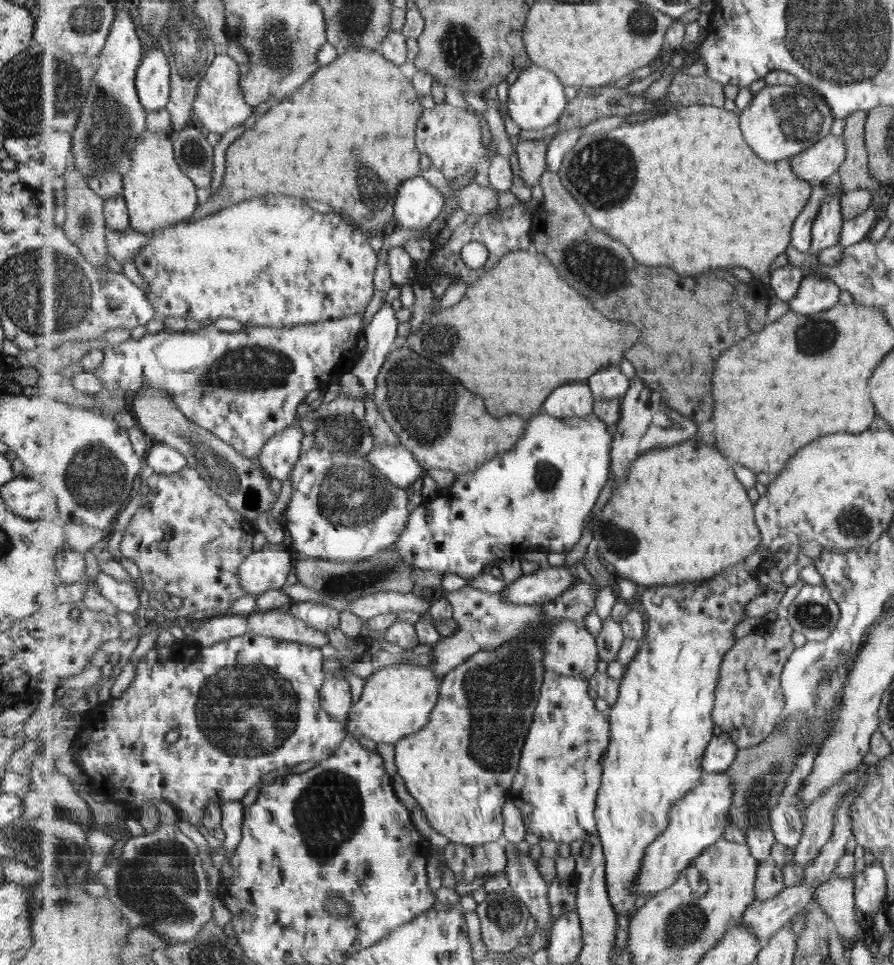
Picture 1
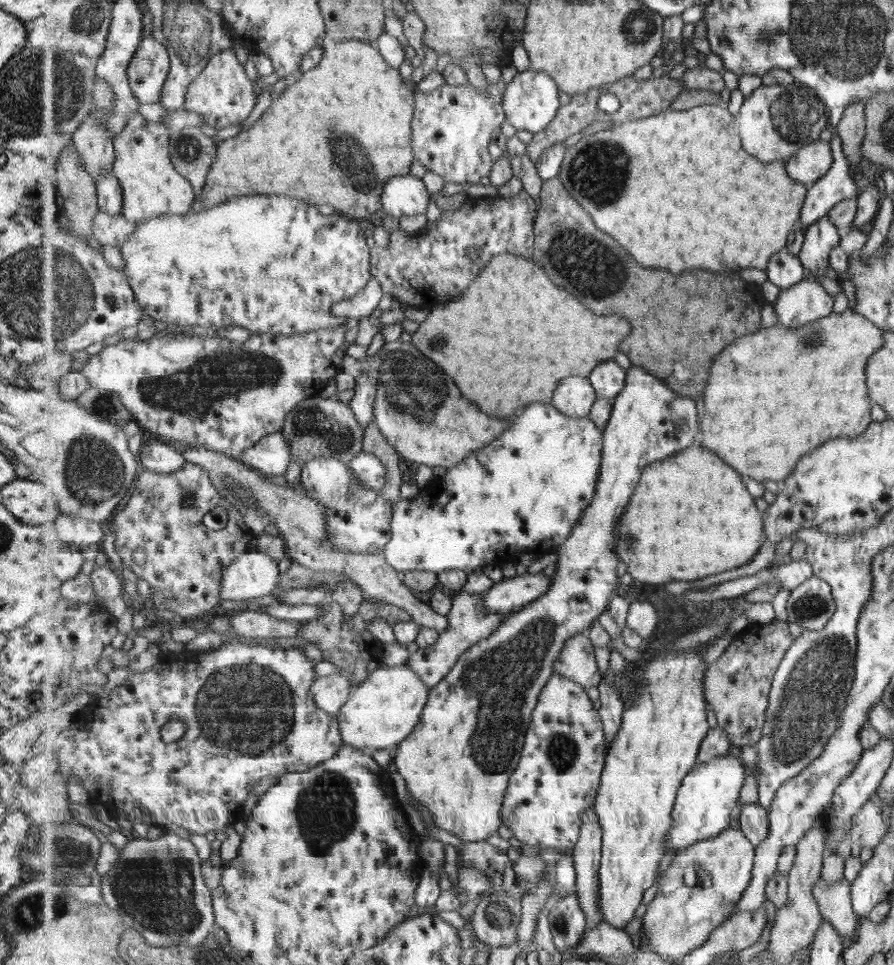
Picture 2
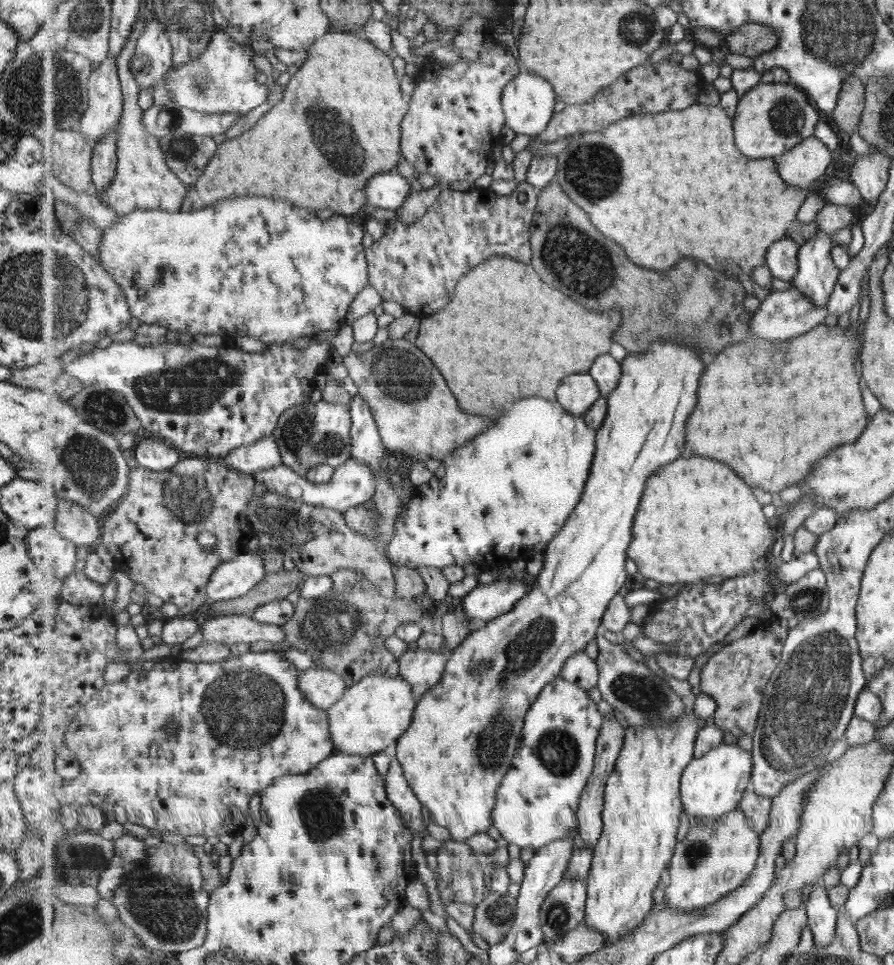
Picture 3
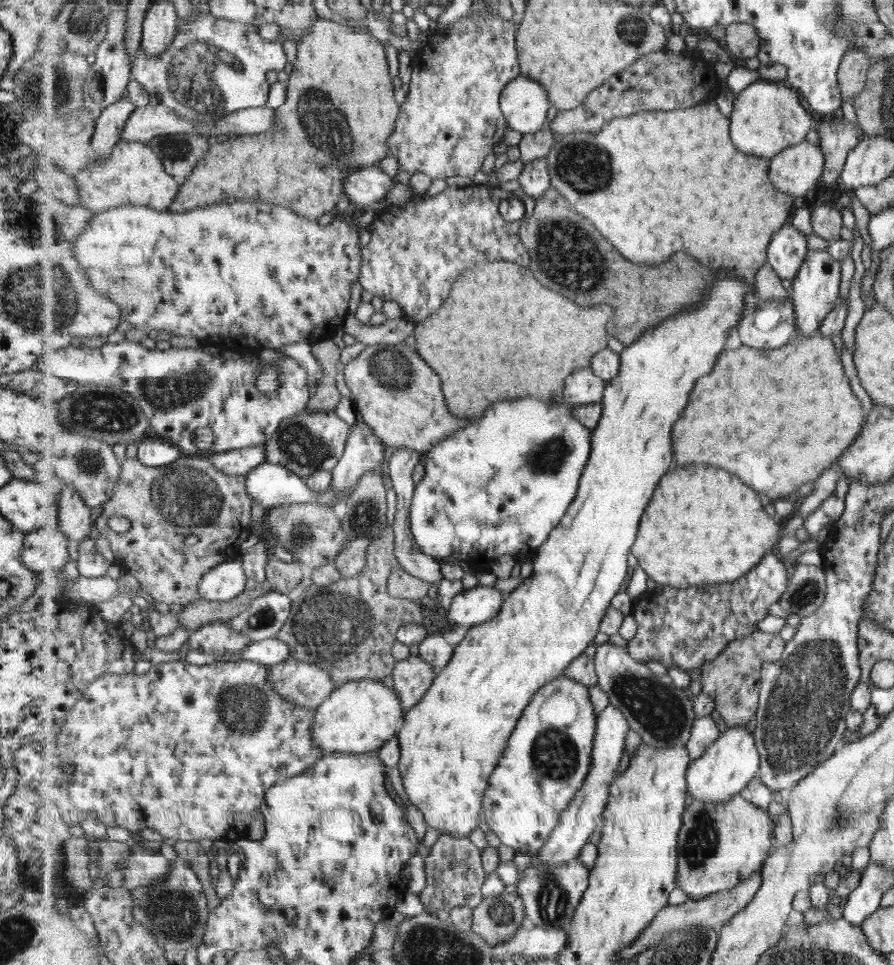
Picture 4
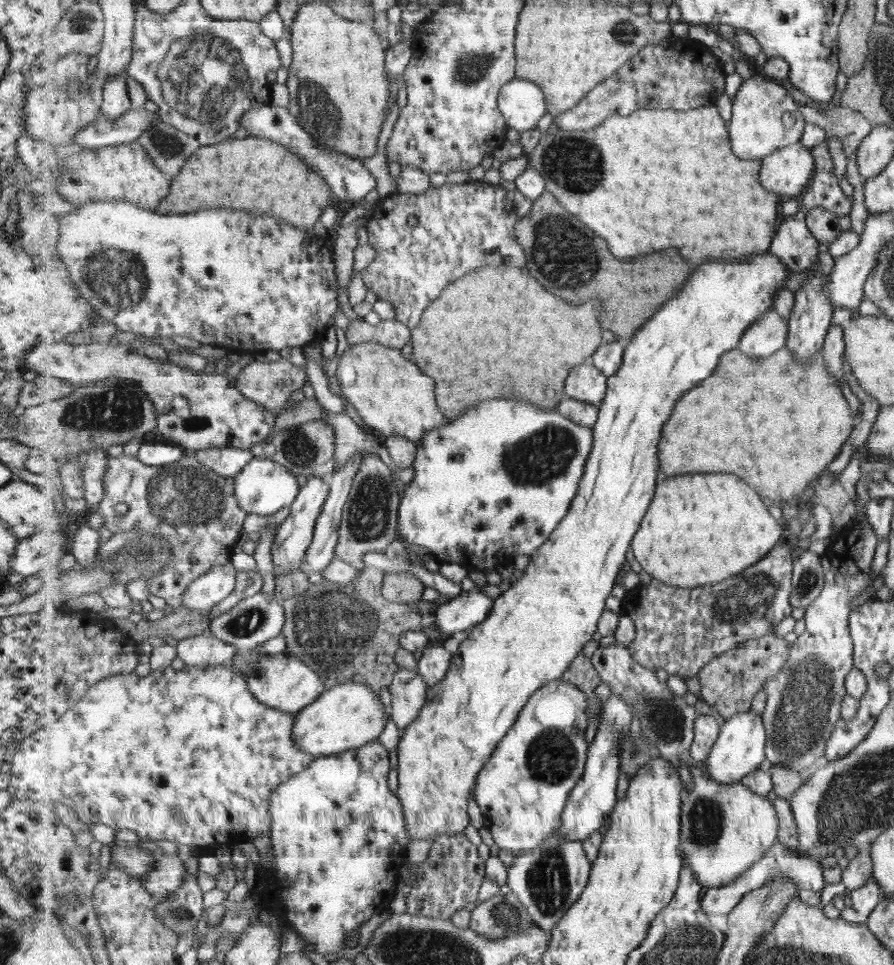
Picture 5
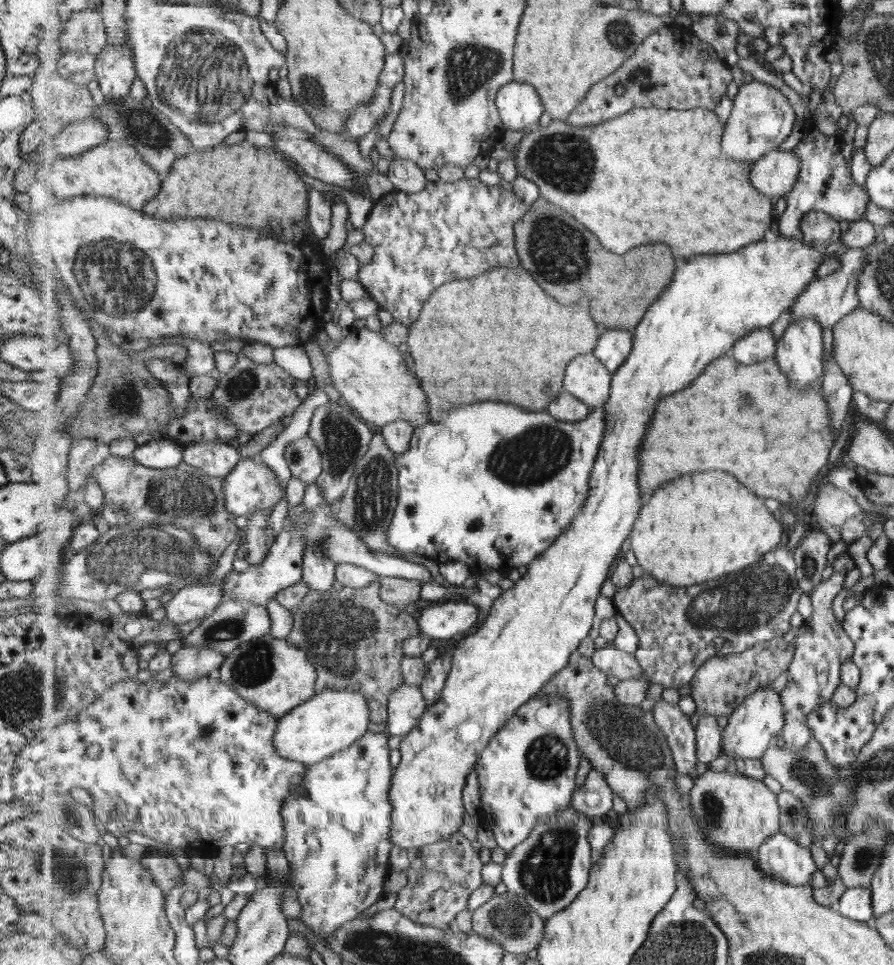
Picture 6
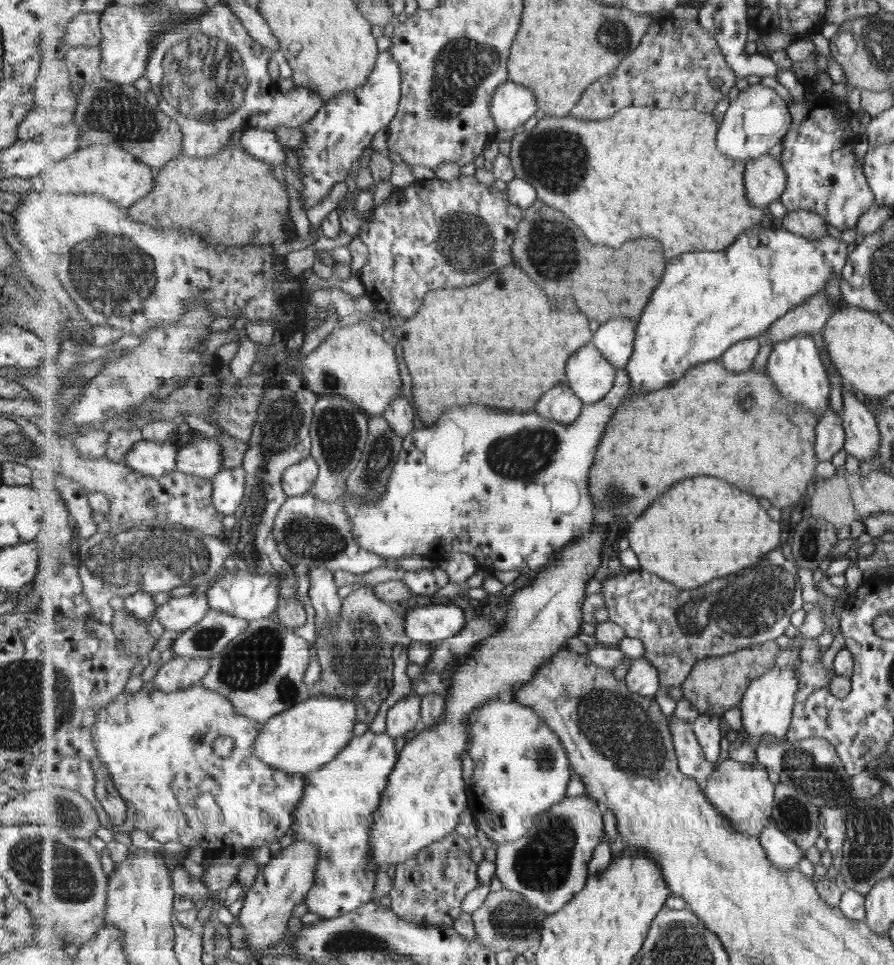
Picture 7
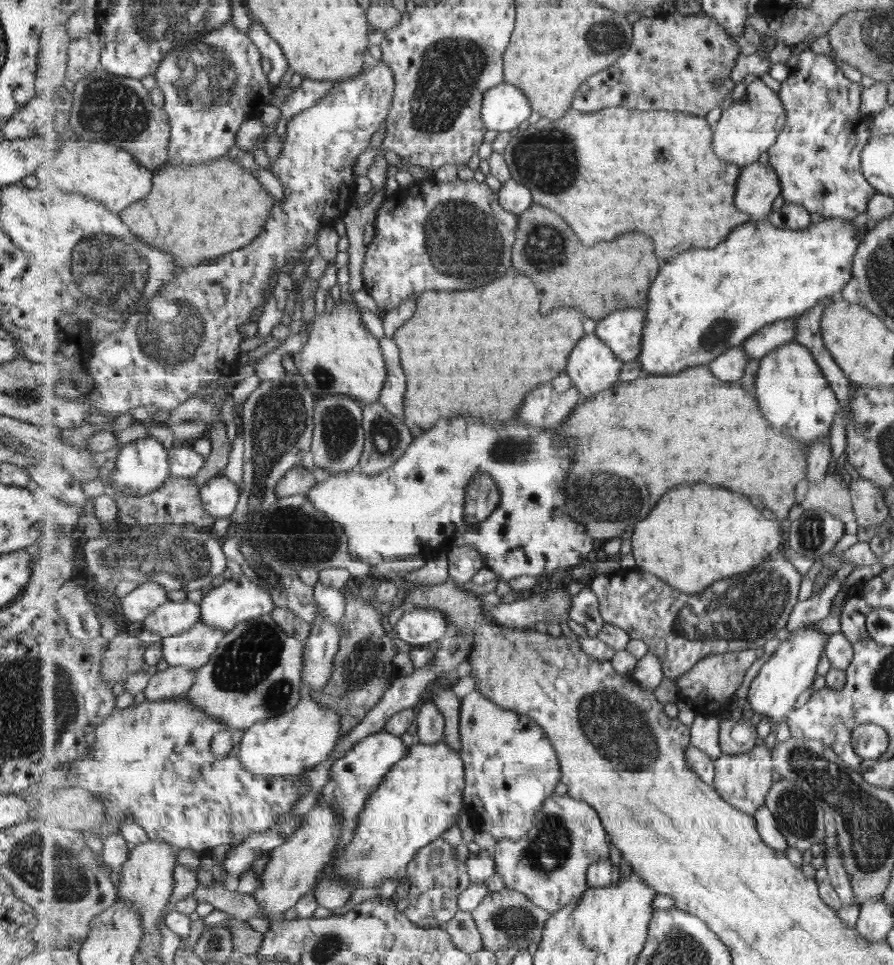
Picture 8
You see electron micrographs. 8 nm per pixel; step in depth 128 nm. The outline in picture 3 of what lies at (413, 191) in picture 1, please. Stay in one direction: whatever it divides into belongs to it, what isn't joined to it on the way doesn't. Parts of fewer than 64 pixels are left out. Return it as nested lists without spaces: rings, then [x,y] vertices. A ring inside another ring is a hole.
[[[395,170],[375,174],[366,188],[369,205],[394,212],[401,210],[401,206],[413,194],[409,180]]]

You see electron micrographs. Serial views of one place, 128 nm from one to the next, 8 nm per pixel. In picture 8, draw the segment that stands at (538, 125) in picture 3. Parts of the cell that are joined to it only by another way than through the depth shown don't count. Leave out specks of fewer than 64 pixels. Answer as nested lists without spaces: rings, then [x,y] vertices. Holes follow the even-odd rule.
[[[505,82],[489,90],[482,104],[482,117],[488,130],[512,133],[531,114],[533,106],[526,91]]]

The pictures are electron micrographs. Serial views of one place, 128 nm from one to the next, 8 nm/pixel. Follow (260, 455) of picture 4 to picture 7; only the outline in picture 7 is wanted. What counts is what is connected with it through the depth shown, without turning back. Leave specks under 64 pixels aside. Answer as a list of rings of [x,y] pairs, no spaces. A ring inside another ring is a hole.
[[[198,437],[178,450],[176,468],[185,475],[212,480],[223,470],[223,461],[222,446],[215,438]]]

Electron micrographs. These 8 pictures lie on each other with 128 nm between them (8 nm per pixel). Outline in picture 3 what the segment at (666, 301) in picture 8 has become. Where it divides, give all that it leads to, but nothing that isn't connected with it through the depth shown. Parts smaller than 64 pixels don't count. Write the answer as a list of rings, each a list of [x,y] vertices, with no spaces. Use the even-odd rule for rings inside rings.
[[[688,339],[683,340],[683,342],[655,341],[650,344],[646,351],[636,355],[628,354],[622,360],[622,380],[619,381],[618,388],[608,396],[608,415],[603,426],[597,431],[597,450],[594,466],[591,468],[589,481],[586,482],[582,500],[576,506],[574,512],[571,513],[565,526],[548,545],[543,559],[543,566],[536,576],[536,581],[531,584],[531,588],[527,591],[526,596],[514,606],[513,610],[510,610],[507,614],[502,614],[501,617],[497,617],[495,620],[486,621],[486,625],[483,628],[471,633],[469,638],[454,650],[447,663],[446,673],[443,675],[442,681],[434,689],[429,690],[429,693],[424,694],[419,701],[418,709],[415,710],[415,720],[410,728],[407,729],[407,732],[399,738],[396,756],[402,764],[405,778],[409,781],[415,796],[417,796],[422,802],[423,807],[431,814],[432,822],[435,825],[448,829],[453,838],[463,841],[465,838],[475,836],[478,832],[486,832],[491,826],[494,826],[493,813],[498,801],[498,788],[502,785],[503,777],[506,776],[507,771],[510,769],[513,757],[517,753],[519,744],[521,744],[523,727],[526,724],[526,716],[530,712],[531,706],[537,702],[539,694],[551,682],[561,677],[566,662],[576,654],[583,652],[591,640],[596,640],[599,624],[602,623],[606,616],[608,606],[620,594],[620,590],[625,584],[627,584],[628,570],[626,564],[629,559],[628,550],[630,549],[629,546],[631,546],[631,540],[634,538],[634,520],[647,488],[646,482],[653,474],[658,473],[663,466],[671,465],[672,462],[675,462],[681,456],[688,454],[686,446],[687,423],[689,418],[691,418],[693,408],[698,405],[700,381],[708,365],[708,360],[706,359],[707,348],[711,348],[711,345],[705,347],[704,345],[694,343],[694,341],[688,341]]]

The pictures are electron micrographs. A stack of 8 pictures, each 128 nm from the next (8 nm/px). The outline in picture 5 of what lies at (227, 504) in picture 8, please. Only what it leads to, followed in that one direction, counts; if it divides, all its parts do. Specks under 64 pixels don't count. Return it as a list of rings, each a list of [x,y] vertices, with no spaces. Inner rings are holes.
[[[253,457],[243,471],[235,478],[235,494],[237,494],[240,506],[249,514],[275,514],[283,506],[291,508],[298,497],[301,488],[297,485],[295,475],[278,462],[269,459]]]

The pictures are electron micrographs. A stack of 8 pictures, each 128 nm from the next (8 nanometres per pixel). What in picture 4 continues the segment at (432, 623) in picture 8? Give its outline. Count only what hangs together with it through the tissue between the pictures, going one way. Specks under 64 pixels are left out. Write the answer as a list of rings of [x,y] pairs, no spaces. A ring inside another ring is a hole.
[[[477,585],[458,594],[448,604],[445,620],[450,626],[474,627],[498,616],[503,596],[495,587]]]

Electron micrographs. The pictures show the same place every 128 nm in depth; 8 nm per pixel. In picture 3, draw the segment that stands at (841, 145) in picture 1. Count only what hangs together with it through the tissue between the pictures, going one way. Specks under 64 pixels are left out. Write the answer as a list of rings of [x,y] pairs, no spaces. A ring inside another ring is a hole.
[[[809,137],[776,160],[779,174],[789,186],[811,191],[827,177],[835,154],[819,138]]]

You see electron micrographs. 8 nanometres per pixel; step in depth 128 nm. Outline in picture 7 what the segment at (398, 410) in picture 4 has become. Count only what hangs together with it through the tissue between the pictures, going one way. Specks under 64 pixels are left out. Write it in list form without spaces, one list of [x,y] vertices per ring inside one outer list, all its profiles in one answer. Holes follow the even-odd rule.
[[[370,321],[335,327],[316,349],[313,349],[302,362],[303,385],[320,396],[343,396],[356,402],[368,416],[384,416],[395,397],[409,389],[409,380],[399,374],[400,349],[385,342],[383,336],[371,330]]]

